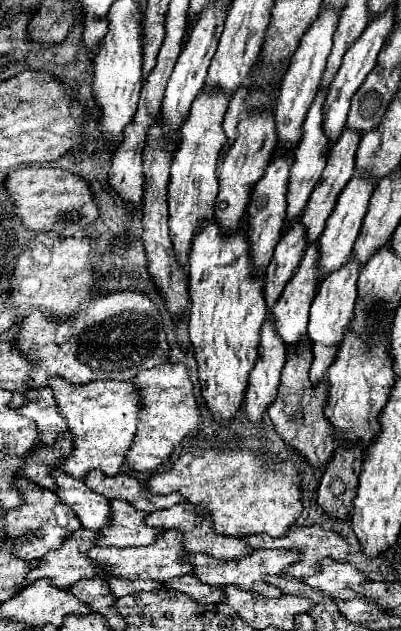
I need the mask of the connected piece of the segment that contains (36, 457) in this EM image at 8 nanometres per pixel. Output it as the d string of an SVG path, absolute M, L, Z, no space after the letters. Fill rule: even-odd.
M64 432L58 436L54 446L34 446L30 452L26 452L24 464L16 470L16 476L24 476L42 488L56 490L56 482L50 478L48 472L72 452L72 442L72 434Z

